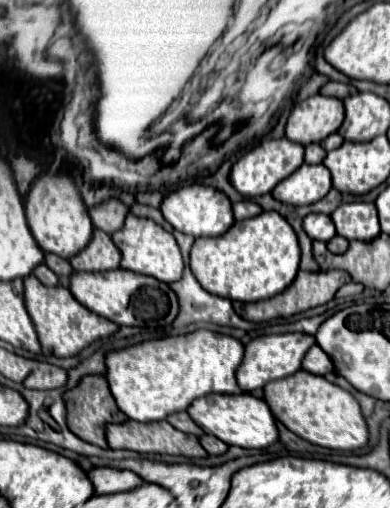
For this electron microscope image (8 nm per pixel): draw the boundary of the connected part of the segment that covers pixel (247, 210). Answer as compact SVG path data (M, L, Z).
M242 200L242 202L234 204L234 218L236 220L246 220L246 218L258 216L260 212L262 212L262 208L252 200Z

